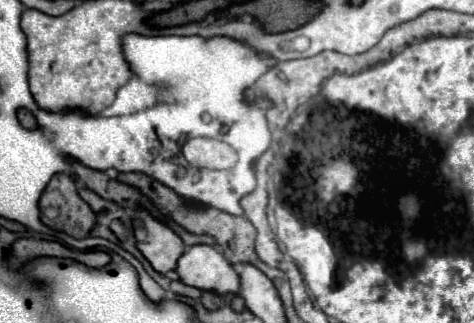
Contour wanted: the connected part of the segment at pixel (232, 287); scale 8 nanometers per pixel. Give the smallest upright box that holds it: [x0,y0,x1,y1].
[176,244,240,296]

